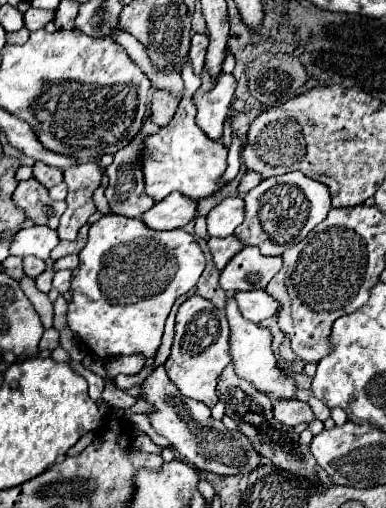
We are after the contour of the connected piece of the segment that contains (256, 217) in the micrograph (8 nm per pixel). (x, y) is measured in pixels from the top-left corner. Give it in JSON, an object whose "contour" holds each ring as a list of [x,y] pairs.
{"contour":[[[288,172],[262,180],[244,196],[244,202],[246,216],[244,222],[234,230],[234,236],[244,246],[258,246],[264,256],[280,256],[284,250],[288,250],[288,246],[300,242],[326,218],[330,210],[330,190],[328,186],[300,172]]]}

